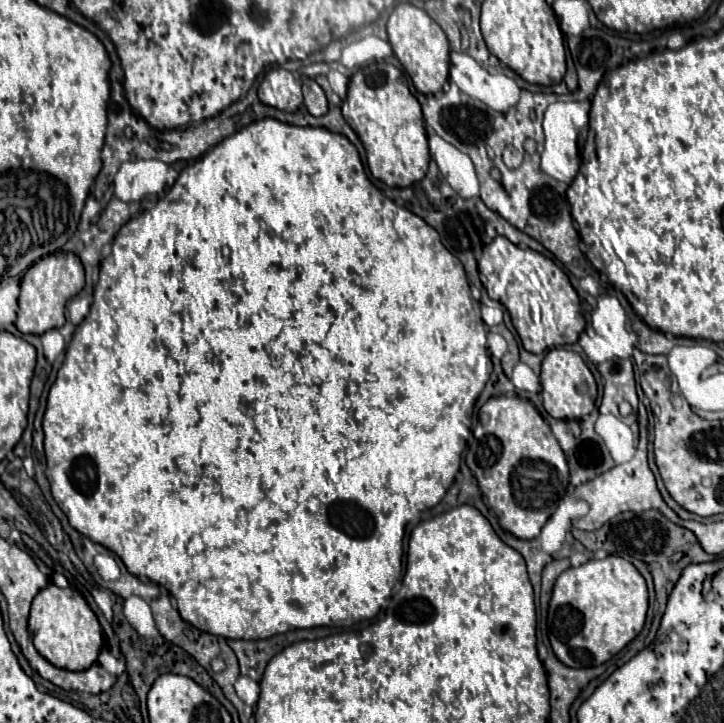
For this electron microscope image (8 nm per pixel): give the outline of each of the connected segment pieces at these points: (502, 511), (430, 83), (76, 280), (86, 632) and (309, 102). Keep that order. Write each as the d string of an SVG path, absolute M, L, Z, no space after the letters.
M506 396L490 398L480 408L478 418L479 421L473 435L477 439L482 438L482 446L480 446L482 450L480 450L478 456L466 458L466 462L468 462L472 474L478 480L482 496L486 498L488 506L498 516L500 526L504 530L512 532L516 538L532 540L532 538L538 536L538 532L542 530L546 520L554 514L560 500L566 496L566 490L568 490L568 484L570 484L568 482L566 456L564 456L556 436L552 434L550 426L542 420L538 410L528 400L522 400L518 396L514 396L514 398L506 398Z
M400 2L388 18L388 42L394 48L396 58L412 78L412 84L422 94L440 92L448 80L450 70L450 42L442 28L420 8L410 2Z
M72 252L50 254L34 264L20 282L20 310L16 328L22 334L44 334L64 326L64 308L68 298L76 296L84 288L84 268Z
M50 584L42 588L32 602L28 630L36 650L54 666L64 670L86 670L98 658L102 648L102 626L84 600L84 596L72 588L58 588Z
M306 78L302 82L304 92L304 106L312 116L324 116L328 112L328 100L324 96L324 90L316 84L316 80Z

